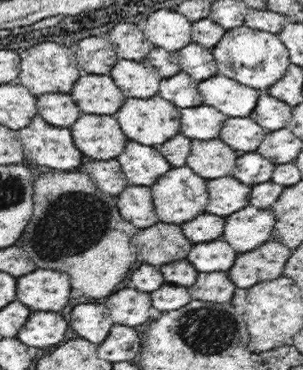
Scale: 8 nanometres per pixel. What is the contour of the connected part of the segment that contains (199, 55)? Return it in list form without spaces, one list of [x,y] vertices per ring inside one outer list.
[[[191,43],[177,51],[183,71],[195,80],[204,81],[219,74],[212,49]]]

